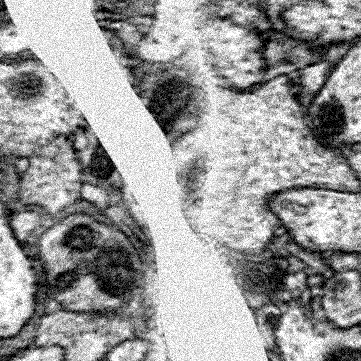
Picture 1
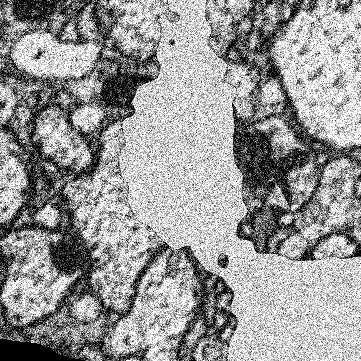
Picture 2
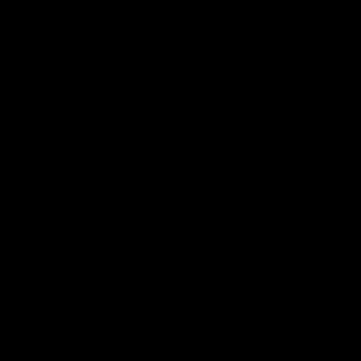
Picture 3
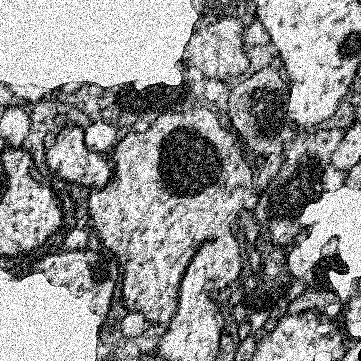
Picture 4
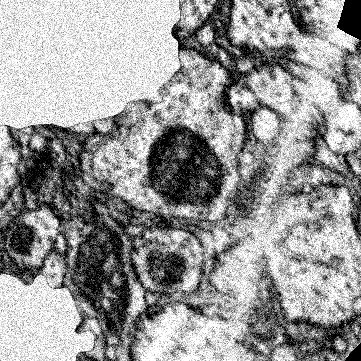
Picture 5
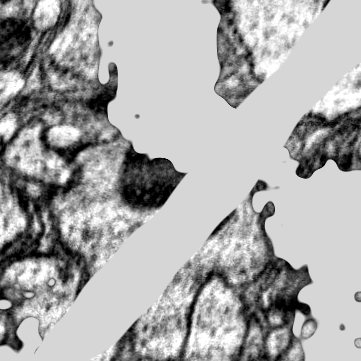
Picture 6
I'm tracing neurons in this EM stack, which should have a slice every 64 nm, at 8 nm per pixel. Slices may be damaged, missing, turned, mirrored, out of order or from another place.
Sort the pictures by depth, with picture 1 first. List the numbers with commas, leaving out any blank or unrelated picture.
1, 2, 4, 5, 6

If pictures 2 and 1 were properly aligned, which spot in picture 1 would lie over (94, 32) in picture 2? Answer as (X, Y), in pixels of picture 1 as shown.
(134, 43)

